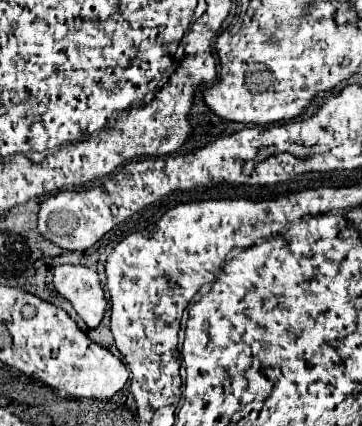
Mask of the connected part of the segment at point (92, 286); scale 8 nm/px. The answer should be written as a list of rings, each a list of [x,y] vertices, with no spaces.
[[[57,266],[53,272],[55,290],[65,296],[81,320],[95,328],[107,308],[99,276],[93,268],[87,266]]]

